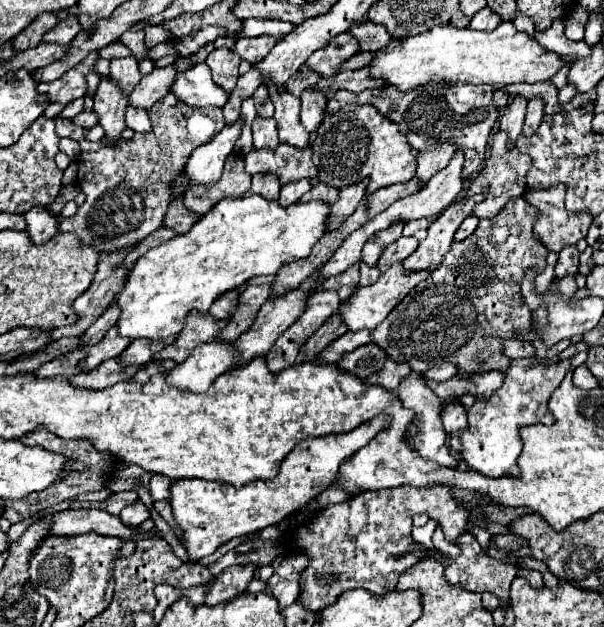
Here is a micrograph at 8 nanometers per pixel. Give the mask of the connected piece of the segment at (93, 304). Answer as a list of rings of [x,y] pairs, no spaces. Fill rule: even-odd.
[[[131,248],[101,256],[91,286],[73,302],[77,322],[63,326],[63,328],[53,328],[49,332],[51,342],[65,338],[65,336],[81,336],[107,310],[107,306],[113,302],[115,294],[125,284],[127,268],[121,268],[121,264],[123,264],[127,250],[131,250]]]

